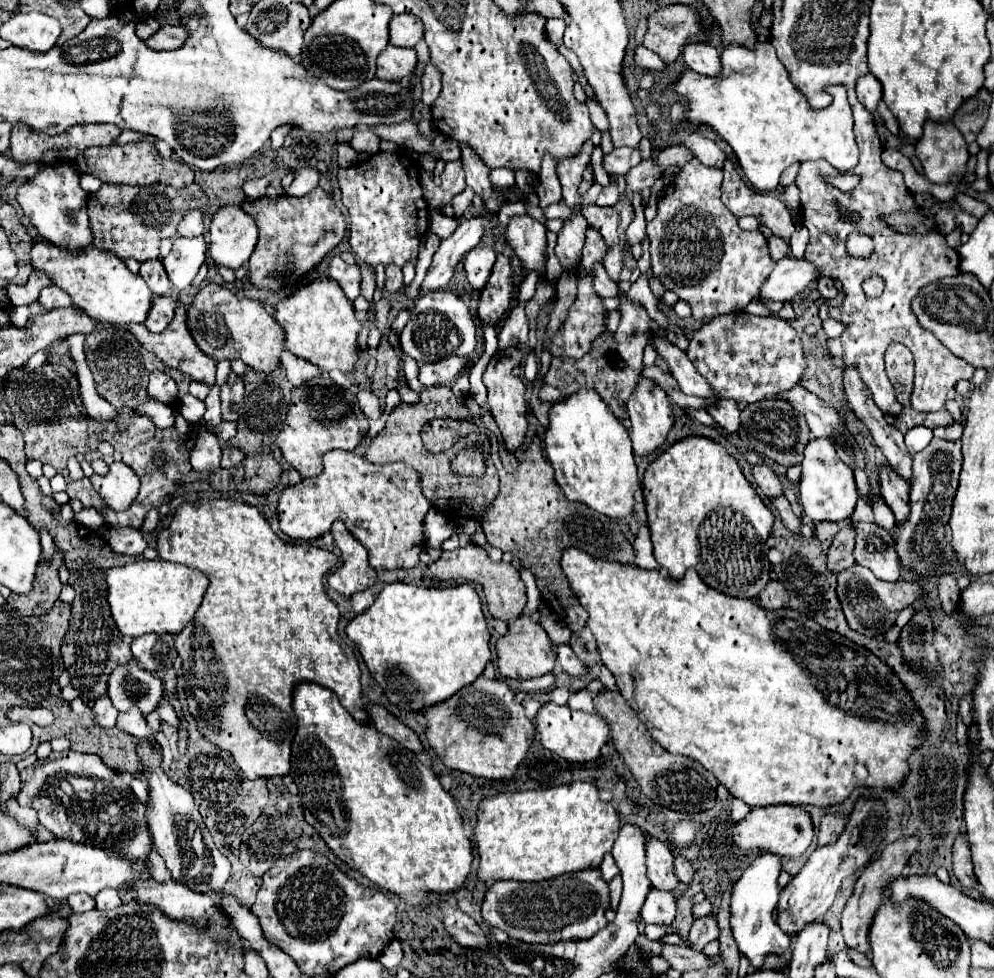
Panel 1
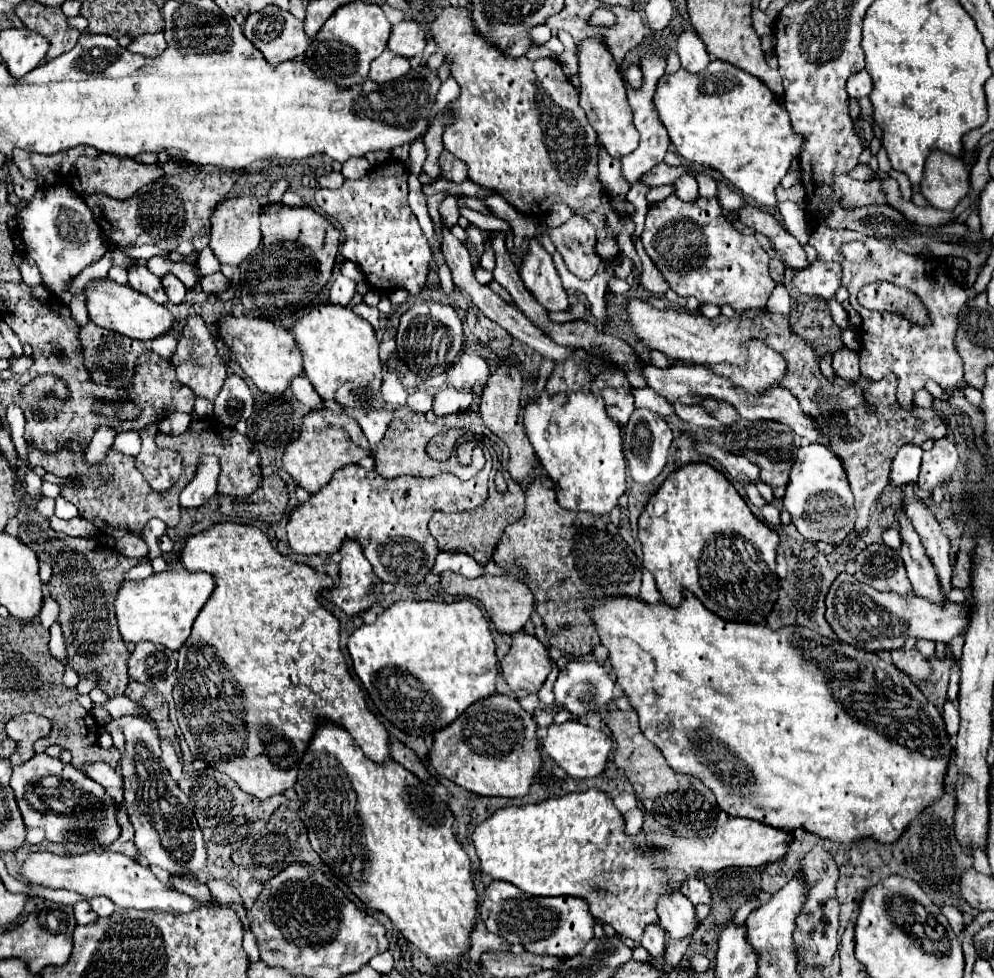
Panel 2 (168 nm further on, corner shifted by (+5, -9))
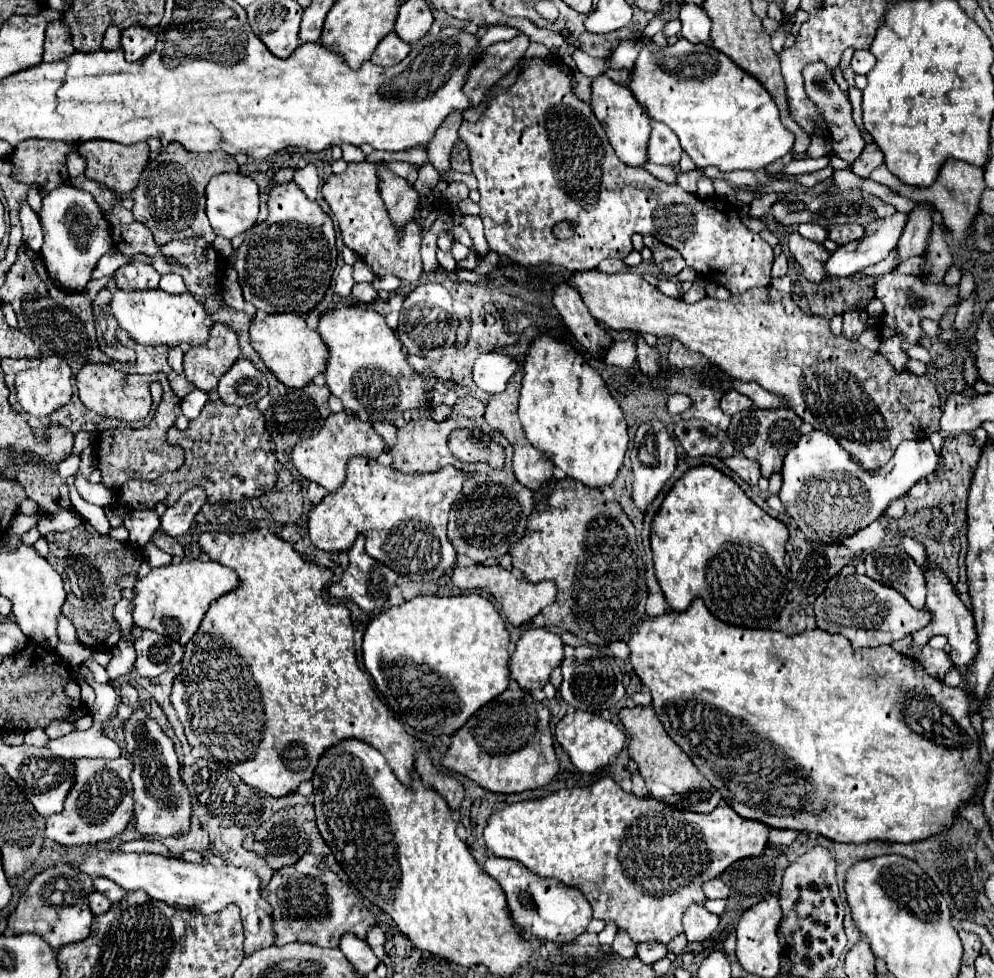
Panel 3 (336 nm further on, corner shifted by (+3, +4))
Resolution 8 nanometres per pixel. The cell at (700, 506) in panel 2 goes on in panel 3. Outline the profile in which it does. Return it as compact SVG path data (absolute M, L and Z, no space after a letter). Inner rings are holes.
M696 466L688 470L688 474L674 484L656 514L650 542L658 584L666 602L676 612L688 610L696 598L702 598L706 608L726 624L754 630L778 630L778 616L786 604L788 566L784 564L784 556L788 528L756 506L732 478L712 466Z

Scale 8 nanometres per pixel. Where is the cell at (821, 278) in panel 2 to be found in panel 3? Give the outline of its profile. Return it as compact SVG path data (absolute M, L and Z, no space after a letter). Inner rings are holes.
M894 212L892 216L888 218L880 218L880 220L872 220L864 226L864 234L862 238L854 240L854 242L848 242L844 246L840 246L830 258L828 262L824 264L826 272L832 276L832 278L844 278L844 276L850 276L854 272L860 272L872 264L878 264L882 262L898 244L900 236L902 236L902 230L906 226L906 220L908 220L908 214L904 212Z

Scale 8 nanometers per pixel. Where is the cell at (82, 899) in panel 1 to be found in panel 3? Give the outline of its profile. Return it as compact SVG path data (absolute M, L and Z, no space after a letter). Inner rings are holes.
M94 892L94 894L92 894L90 908L92 908L92 912L94 912L96 916L98 916L98 914L108 912L108 910L110 910L110 906L112 906L112 902L110 902L104 894L100 894L100 892Z

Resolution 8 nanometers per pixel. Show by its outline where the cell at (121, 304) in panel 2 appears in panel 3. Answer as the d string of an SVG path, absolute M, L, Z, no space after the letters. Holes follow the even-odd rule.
M116 288L110 302L110 310L118 320L120 328L124 328L138 344L180 346L182 342L186 342L188 346L202 346L210 338L212 320L204 310L204 304L188 292L172 296L164 294L164 290L160 288L144 292L124 292Z

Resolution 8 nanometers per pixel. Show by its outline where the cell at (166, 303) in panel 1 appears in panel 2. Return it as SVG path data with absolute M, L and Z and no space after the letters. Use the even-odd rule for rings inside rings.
M164 333L162 337L156 337L156 339L152 339L152 341L150 341L150 349L152 349L154 353L162 355L164 359L168 359L168 357L170 357L170 353L174 353L176 343L178 343L178 341L174 339L174 335L172 335L172 333Z

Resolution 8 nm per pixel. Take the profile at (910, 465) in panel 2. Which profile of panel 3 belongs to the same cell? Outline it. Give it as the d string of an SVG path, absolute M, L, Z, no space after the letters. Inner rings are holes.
M812 430L810 434L800 436L798 444L792 450L788 450L788 454L784 456L784 464L780 472L782 488L778 496L782 504L786 506L786 512L790 514L790 518L794 518L798 528L804 532L806 540L818 542L818 544L840 544L842 540L854 536L856 532L860 532L862 528L878 520L886 512L892 500L908 496L914 484L918 484L920 480L926 480L928 476L934 476L938 468L940 468L940 454L934 450L930 440L904 440L904 444L896 448L896 454L890 458L890 462L884 468L870 472L870 470L864 470L830 434Z

